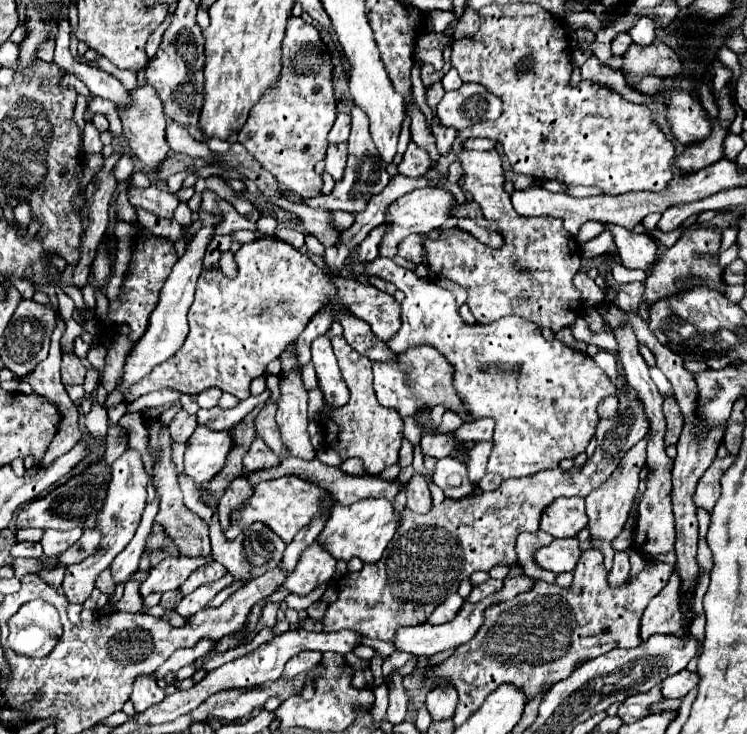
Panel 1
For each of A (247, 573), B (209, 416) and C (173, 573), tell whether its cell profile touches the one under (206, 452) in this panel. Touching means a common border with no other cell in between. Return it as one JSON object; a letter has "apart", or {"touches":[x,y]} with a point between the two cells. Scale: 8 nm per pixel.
{"A":{"touches":[183,468]},"B":{"touches":[213,429]},"C":"apart"}

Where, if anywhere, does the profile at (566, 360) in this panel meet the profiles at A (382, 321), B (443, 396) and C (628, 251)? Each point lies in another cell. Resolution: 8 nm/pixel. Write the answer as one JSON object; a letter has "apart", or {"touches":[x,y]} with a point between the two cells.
{"A":{"touches":[399,326]},"B":{"touches":[452,375]},"C":"apart"}

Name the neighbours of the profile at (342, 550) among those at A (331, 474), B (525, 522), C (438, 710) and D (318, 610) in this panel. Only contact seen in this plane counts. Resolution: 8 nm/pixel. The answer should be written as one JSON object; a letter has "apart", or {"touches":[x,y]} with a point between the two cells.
{"A":{"touches":[360,499]},"B":{"touches":[389,541]},"C":"apart","D":"apart"}

